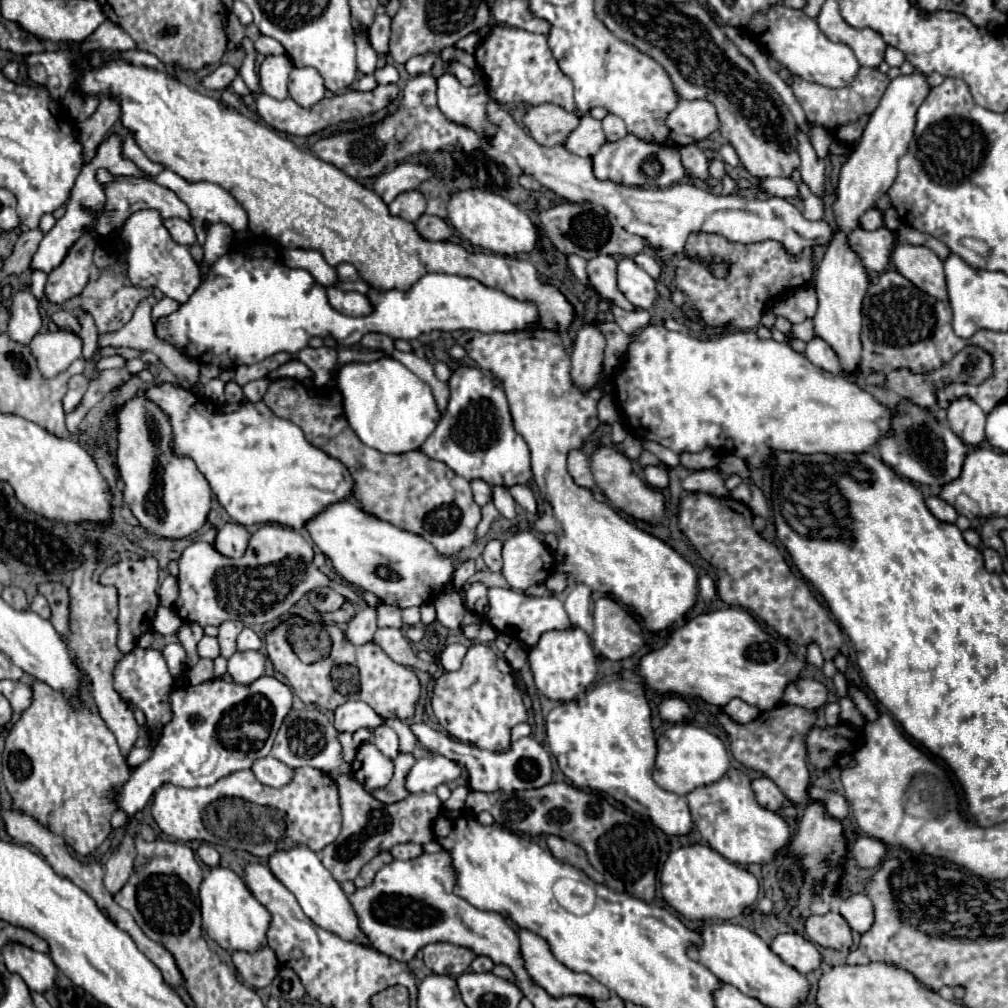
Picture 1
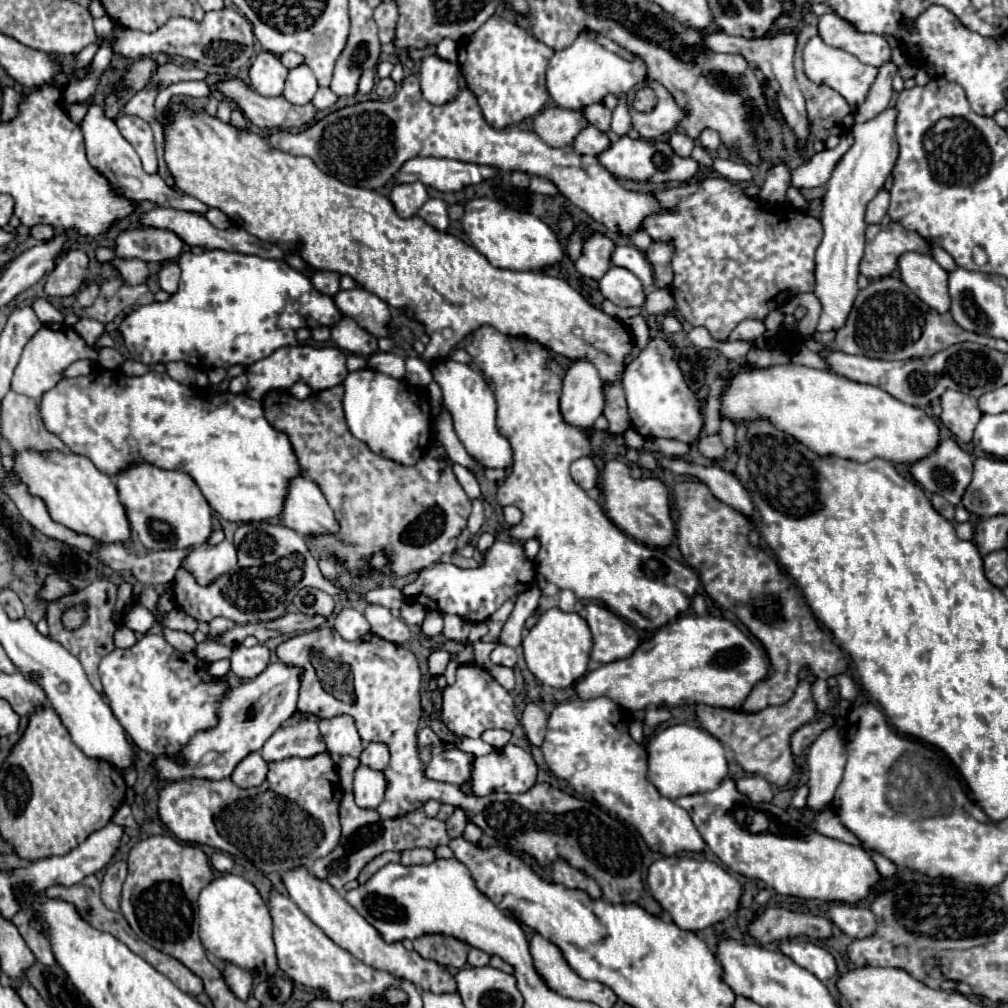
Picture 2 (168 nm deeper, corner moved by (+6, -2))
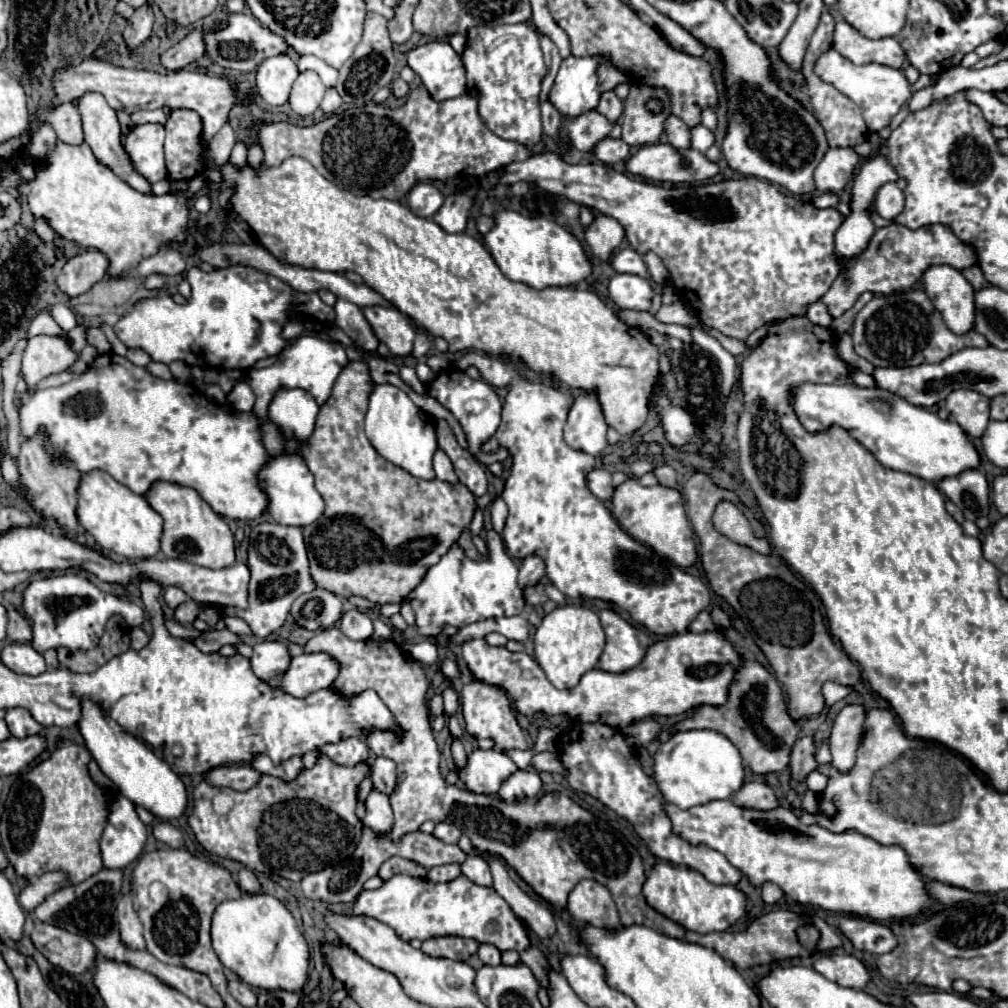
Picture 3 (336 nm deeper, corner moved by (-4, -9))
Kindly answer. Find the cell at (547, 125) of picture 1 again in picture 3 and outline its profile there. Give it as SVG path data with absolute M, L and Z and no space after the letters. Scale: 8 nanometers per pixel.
M598 111L582 113L580 117L568 119L568 123L564 125L566 137L578 151L590 151L598 141L608 137L610 131L612 123Z

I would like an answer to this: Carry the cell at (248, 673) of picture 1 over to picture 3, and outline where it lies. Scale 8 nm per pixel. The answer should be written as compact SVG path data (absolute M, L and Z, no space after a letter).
M262 641L254 645L250 665L258 679L270 681L270 679L280 677L288 669L288 663L290 663L290 655L284 643Z

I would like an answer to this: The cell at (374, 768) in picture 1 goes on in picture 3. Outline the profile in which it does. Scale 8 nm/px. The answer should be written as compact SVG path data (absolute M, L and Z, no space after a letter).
M372 789L368 799L364 801L364 805L366 805L366 815L364 815L362 823L368 825L376 833L388 833L394 823L390 797L378 789Z

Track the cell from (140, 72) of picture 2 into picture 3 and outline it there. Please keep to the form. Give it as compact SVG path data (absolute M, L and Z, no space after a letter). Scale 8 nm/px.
M194 29L188 37L184 37L180 43L176 43L166 53L162 53L160 63L164 69L176 71L176 69L182 69L182 67L194 63L204 53L206 53L206 49L204 49L204 41L202 41L202 31Z

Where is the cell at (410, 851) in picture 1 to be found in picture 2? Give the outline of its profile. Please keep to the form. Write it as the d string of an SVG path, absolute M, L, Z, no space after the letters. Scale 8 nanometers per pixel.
M406 850L406 852L402 852L402 864L404 866L430 864L434 860L436 860L436 856L434 856L432 850Z

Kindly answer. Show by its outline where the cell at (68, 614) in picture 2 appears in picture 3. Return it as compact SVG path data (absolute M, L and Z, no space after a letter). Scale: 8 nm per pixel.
M60 575L48 579L36 579L24 589L24 611L32 619L34 629L34 649L44 653L54 647L68 647L78 651L88 651L96 647L98 639L104 633L104 625L110 615L118 613L126 619L130 627L140 627L146 619L144 609L136 603L118 599L110 593L100 591L88 579L78 575Z

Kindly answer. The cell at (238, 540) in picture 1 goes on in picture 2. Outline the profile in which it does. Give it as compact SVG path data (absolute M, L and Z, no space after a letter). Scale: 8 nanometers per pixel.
M224 540L216 546L198 546L184 560L182 568L190 572L200 586L208 586L236 566L236 548Z

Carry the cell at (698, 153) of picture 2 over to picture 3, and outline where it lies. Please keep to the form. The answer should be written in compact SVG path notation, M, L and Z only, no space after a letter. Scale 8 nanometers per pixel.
M704 125L690 129L690 133L692 133L692 147L698 149L700 153L706 153L710 149L710 145L714 143L714 133L708 131Z

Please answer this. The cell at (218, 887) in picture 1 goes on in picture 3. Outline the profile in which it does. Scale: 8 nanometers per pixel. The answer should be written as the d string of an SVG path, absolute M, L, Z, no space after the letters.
M244 893L240 899L222 901L212 917L212 947L222 961L224 967L234 971L244 983L258 989L284 989L284 991L300 991L306 983L308 971L308 945L304 935L300 933L290 911L272 895L266 893Z

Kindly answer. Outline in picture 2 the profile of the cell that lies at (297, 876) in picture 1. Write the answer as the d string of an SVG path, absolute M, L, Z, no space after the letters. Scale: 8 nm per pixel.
M296 868L296 870L288 870L288 874L282 876L290 898L298 904L298 908L316 924L324 930L324 934L328 934L328 938L332 938L338 946L342 946L344 950L348 950L352 956L360 958L364 964L376 968L376 970L384 970L390 972L396 978L408 980L416 986L420 986L422 990L430 990L434 994L444 994L444 992L456 992L456 980L454 974L450 972L450 968L434 962L434 960L426 960L422 958L416 950L406 950L402 946L402 942L384 942L384 938L380 936L380 932L368 924L342 896L340 892L332 890L332 886L328 886L328 882L320 882L318 878L312 878L312 874L308 874L306 868Z

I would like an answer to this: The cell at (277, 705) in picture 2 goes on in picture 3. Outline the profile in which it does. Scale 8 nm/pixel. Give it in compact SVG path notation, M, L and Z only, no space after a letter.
M302 653L292 657L290 667L280 679L280 689L292 697L308 697L318 689L330 687L338 675L338 665L326 653Z

